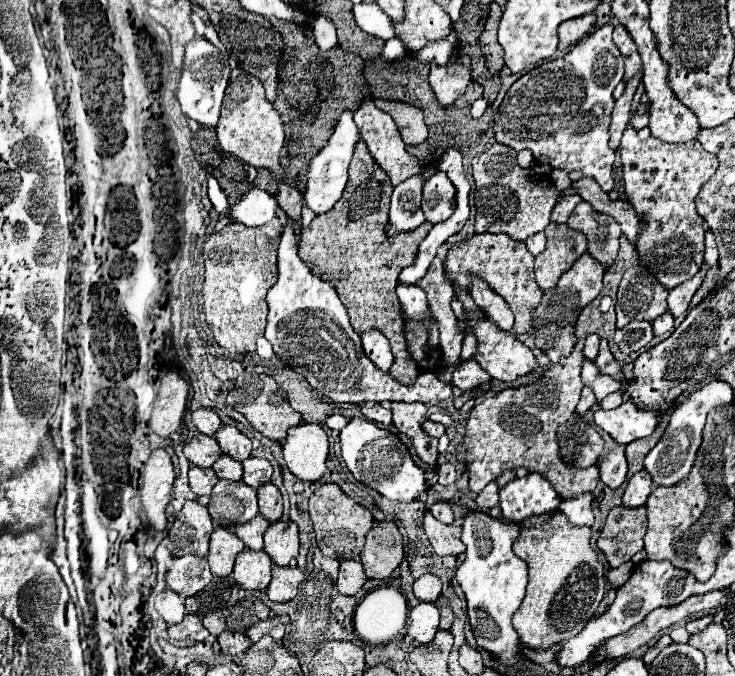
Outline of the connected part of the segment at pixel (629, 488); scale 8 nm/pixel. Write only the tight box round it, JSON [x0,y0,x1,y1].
[622,470,652,506]

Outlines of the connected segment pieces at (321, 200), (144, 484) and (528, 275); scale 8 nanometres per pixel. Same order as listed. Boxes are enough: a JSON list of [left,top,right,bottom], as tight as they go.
[[306,112,360,216],[140,448,174,532],[444,234,542,332]]

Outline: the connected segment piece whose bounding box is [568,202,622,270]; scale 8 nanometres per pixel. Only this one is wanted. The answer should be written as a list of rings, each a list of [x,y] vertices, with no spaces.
[[[580,202],[568,218],[568,226],[578,230],[588,240],[588,254],[598,260],[604,270],[610,270],[620,250],[622,230],[612,216],[596,212],[588,202]]]

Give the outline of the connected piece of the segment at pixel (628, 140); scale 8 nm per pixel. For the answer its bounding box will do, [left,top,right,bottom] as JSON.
[620,124,718,290]

